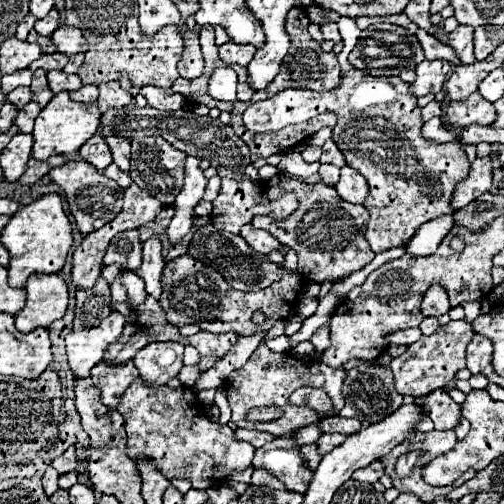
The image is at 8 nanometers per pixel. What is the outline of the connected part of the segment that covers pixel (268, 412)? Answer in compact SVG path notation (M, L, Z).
M255 409L255 411L249 413L249 417L253 421L269 421L269 419L277 419L279 411L275 411L275 409Z

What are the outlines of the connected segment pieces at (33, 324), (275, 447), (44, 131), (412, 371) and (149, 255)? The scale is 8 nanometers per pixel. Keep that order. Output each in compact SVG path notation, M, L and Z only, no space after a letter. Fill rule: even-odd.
M57 273L29 275L25 291L27 305L15 315L15 325L21 333L29 333L37 327L49 327L65 315L69 293L65 281Z
M293 433L287 437L275 437L261 449L255 449L253 469L267 469L295 493L305 493L313 479L313 471L305 465Z
M67 91L57 93L35 119L35 129L33 129L35 145L33 145L31 157L37 161L47 161L51 155L65 155L65 153L77 151L87 139L91 139L97 133L99 117L101 117L101 111L97 109L95 103L91 105L75 103Z
M461 319L461 321L449 321L449 325L443 325L437 329L433 335L423 335L417 343L409 345L407 351L401 357L395 357L389 365L393 371L393 381L397 393L403 397L423 397L429 395L431 391L439 387L449 387L453 385L453 379L459 369L465 369L465 349L469 341L473 339L473 329L471 325Z
M151 237L143 243L143 263L137 269L137 275L145 281L145 289L151 297L161 299L161 273L163 273L165 261L161 257L161 241L157 237Z

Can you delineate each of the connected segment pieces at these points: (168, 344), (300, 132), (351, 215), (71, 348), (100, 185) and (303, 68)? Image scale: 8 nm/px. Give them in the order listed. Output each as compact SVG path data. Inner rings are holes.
M155 341L139 349L133 363L147 385L165 385L183 367L183 345L175 341Z
M235 101L235 109L231 113L231 127L249 145L253 161L257 157L269 157L273 153L283 153L285 149L291 149L297 143L311 137L313 133L317 133L321 127L333 127L337 123L335 113L323 113L321 117L315 117L315 119L311 119L307 123L289 125L289 127L285 127L281 131L275 131L275 133L251 133L251 131L245 129L245 125L241 121L241 113L247 107L249 107L249 103Z
M277 173L268 181L268 198L275 200L281 197L285 193L284 191L291 191L297 195L299 209L285 219L257 215L257 217L253 217L253 225L257 229L269 231L275 239L279 239L279 243L291 247L299 255L297 271L307 281L315 281L315 283L337 281L341 277L347 277L347 275L363 269L375 257L375 253L369 249L369 243L365 241L365 225L369 221L369 213L363 215L363 205L353 205L353 203L343 201L337 195L335 187L329 187L325 183L309 185L305 181L289 179L287 175Z
M113 311L101 325L83 329L79 333L69 333L65 337L69 365L75 377L89 377L89 371L95 363L99 363L105 355L105 349L121 337L125 327L125 317Z
M67 161L61 167L53 167L49 171L49 177L53 183L57 183L65 191L71 215L75 217L75 225L83 237L95 229L101 229L103 225L107 225L109 221L113 221L119 215L121 205L123 205L123 189L115 181L107 179L91 163Z
M291 9L287 13L287 31L291 31L291 51L287 53L287 57L283 59L283 65L281 65L281 71L279 75L273 79L273 83L267 87L267 89L261 89L257 91L249 103L255 103L255 101L261 101L261 99L267 99L271 97L273 93L285 89L285 87L307 87L307 89L315 89L315 91L331 91L333 87L339 85L341 81L341 69L337 65L337 57L335 53L325 53L321 51L321 45L317 41L311 39L309 31L307 31L307 25L309 25L309 19L307 19L307 13L305 9Z

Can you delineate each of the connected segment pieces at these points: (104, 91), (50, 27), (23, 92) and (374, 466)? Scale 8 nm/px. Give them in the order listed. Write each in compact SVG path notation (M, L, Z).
M109 81L99 87L97 105L103 109L103 113L111 107L125 107L129 103L131 103L131 95L125 93L117 81Z
M51 9L49 13L47 13L47 17L43 17L43 19L39 19L37 23L35 23L35 31L39 33L39 35L51 35L57 27L59 27L59 13L57 13L57 9Z
M17 87L17 89L13 89L13 91L7 95L7 99L9 99L11 103L15 103L17 109L21 109L21 107L25 107L25 105L31 101L31 89L29 89L29 87Z
M373 461L373 463L369 463L367 467L357 469L357 471L353 473L353 479L361 481L361 483L375 483L375 481L379 481L379 477L381 477L383 473L385 473L383 463L381 463L381 461Z

